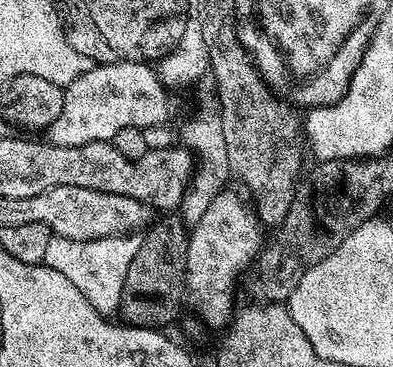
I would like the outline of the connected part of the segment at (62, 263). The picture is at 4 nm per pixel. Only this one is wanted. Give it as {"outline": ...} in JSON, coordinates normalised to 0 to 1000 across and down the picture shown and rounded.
{"outline":[[[346,638],[260,646],[254,654],[234,657],[178,657],[170,649],[132,643],[115,687],[115,722],[148,736],[181,763],[234,839],[280,861],[308,837],[316,760],[338,700],[354,684],[356,659],[359,646]]]}

